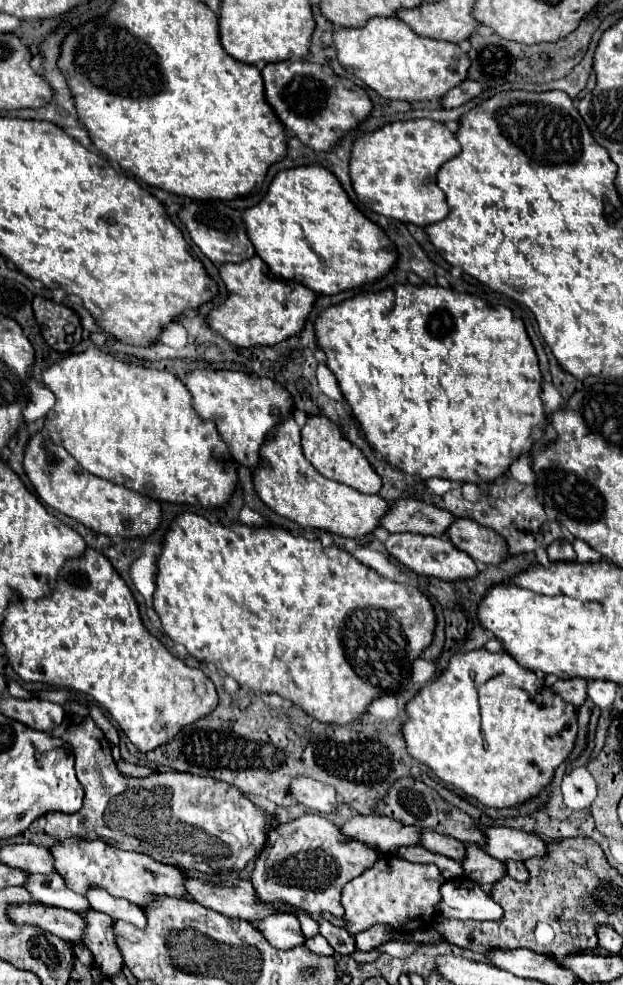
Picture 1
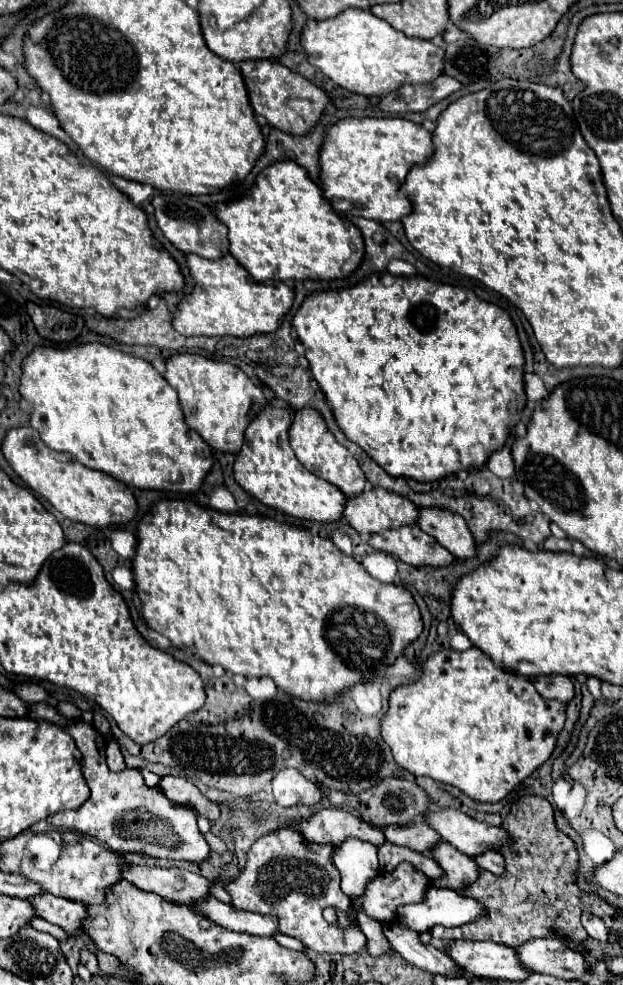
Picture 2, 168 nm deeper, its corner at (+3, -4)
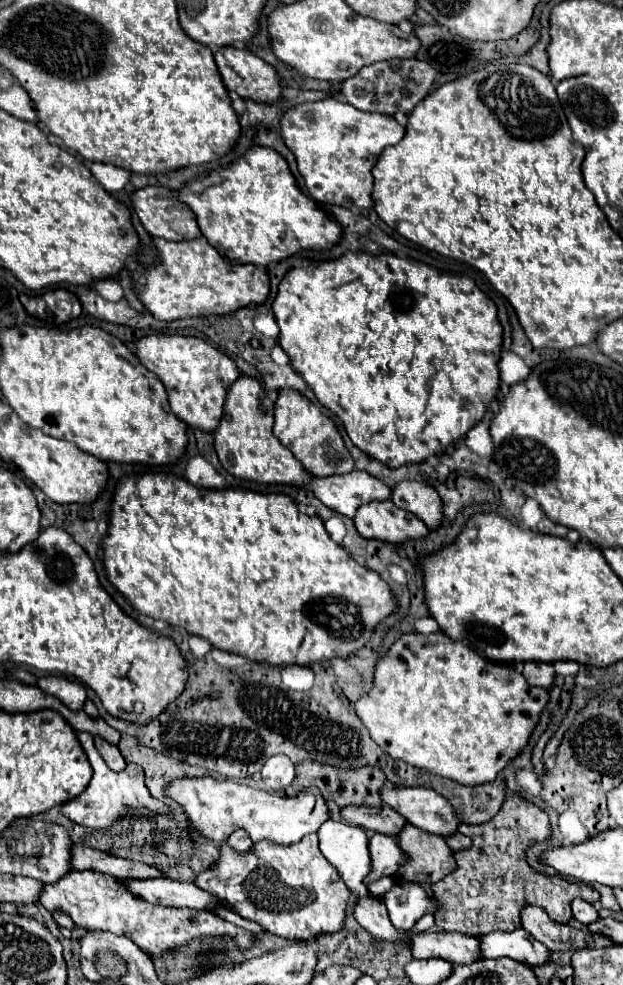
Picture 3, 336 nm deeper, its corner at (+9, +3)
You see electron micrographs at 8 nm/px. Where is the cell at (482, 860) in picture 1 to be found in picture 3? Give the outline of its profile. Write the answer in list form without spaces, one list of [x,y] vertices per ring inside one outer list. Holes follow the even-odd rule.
[[[407,823],[399,833],[399,845],[409,857],[409,863],[397,873],[397,877],[403,881],[415,881],[423,885],[437,883],[457,867],[453,851],[443,837],[421,831],[411,823]]]

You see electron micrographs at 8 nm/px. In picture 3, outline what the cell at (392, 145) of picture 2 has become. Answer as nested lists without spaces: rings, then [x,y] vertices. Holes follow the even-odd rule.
[[[335,97],[303,103],[289,109],[281,119],[285,145],[297,157],[299,173],[305,179],[309,195],[319,203],[341,205],[347,209],[373,209],[373,167],[385,147],[397,145],[405,127],[391,115],[359,111]]]

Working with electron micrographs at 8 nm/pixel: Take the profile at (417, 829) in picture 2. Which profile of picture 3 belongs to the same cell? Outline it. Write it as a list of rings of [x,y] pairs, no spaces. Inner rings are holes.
[[[347,807],[343,809],[343,817],[363,829],[375,831],[375,833],[383,833],[383,835],[391,835],[397,839],[397,835],[401,833],[401,829],[405,827],[405,819],[391,807],[383,807],[383,809],[375,809],[375,807]]]

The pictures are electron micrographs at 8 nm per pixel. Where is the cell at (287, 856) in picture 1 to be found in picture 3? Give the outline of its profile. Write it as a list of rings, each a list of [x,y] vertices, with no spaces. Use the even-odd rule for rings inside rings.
[[[313,833],[291,845],[275,845],[269,839],[261,839],[253,843],[247,853],[239,853],[233,847],[223,845],[217,865],[199,873],[195,885],[217,895],[223,907],[229,907],[231,911],[239,913],[245,919],[257,921],[269,933],[285,937],[289,941],[311,941],[321,935],[331,935],[343,929],[347,901],[351,895],[349,889],[339,879],[337,871],[331,867],[331,863],[321,857],[319,839]]]

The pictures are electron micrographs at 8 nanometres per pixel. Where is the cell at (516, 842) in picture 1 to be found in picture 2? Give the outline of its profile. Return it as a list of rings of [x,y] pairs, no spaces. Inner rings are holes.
[[[443,808],[431,810],[425,814],[425,822],[451,846],[467,856],[477,856],[485,850],[497,850],[497,846],[505,844],[509,836],[505,830],[479,822],[461,810]]]

